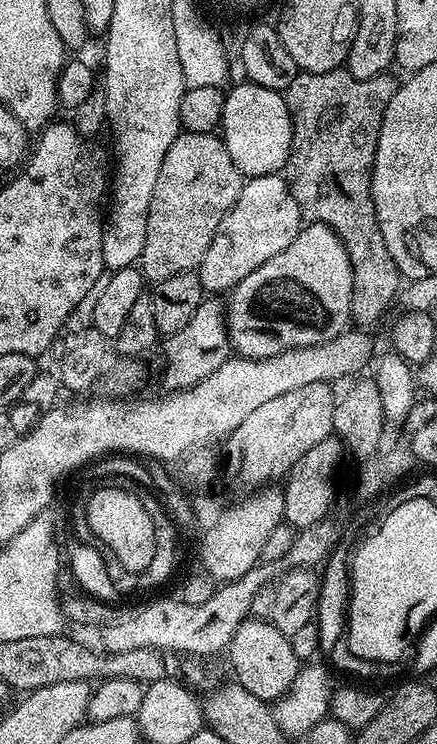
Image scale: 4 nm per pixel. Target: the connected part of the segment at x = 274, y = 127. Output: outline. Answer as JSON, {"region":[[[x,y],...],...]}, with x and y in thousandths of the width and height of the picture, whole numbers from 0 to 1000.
{"region":[[[556,110],[513,132],[513,147],[503,160],[508,187],[535,223],[549,235],[618,237],[638,233],[657,222],[668,204],[668,160],[648,128],[574,110]]]}

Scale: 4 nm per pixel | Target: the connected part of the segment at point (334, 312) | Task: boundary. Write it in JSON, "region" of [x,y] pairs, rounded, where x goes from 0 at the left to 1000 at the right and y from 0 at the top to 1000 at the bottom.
{"region":[[[698,300],[645,341],[627,341],[618,352],[600,352],[581,368],[563,368],[563,374],[519,394],[517,429],[529,466],[542,480],[561,484],[618,481],[654,470],[744,462],[780,452],[805,430],[805,359],[773,315],[744,301]]]}

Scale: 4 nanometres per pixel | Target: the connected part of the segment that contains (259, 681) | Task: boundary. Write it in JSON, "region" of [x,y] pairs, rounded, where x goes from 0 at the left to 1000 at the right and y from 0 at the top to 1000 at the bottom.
{"region":[[[584,831],[551,836],[535,858],[522,864],[517,882],[531,886],[531,898],[540,902],[538,918],[551,919],[563,927],[572,927],[572,933],[581,933],[581,938],[606,944],[632,944],[657,934],[691,897],[691,888],[677,883],[668,872],[666,859],[648,855],[613,833],[588,833]]]}

